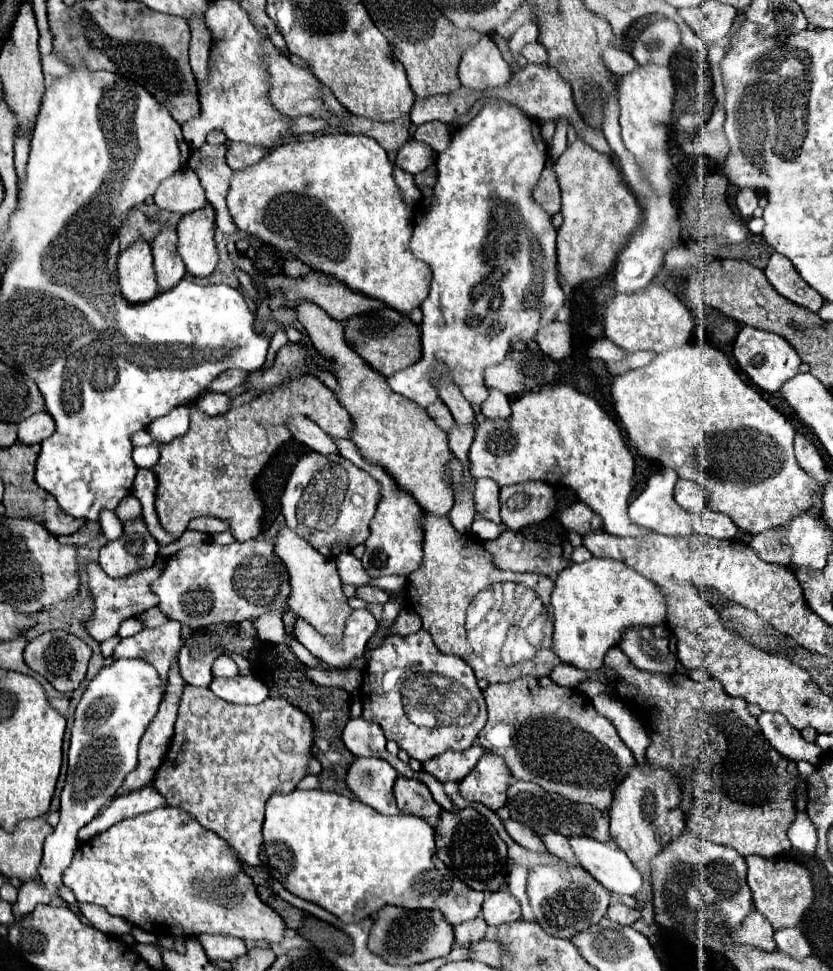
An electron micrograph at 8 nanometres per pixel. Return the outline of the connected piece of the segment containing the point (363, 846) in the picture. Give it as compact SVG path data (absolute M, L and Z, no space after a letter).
M293 790L289 794L273 794L265 808L261 862L269 874L281 882L291 894L319 904L343 922L359 922L379 908L391 904L407 910L439 910L445 920L455 926L473 920L481 912L483 892L465 886L457 876L445 870L435 856L435 832L415 814L383 816L371 806L333 792L323 790Z

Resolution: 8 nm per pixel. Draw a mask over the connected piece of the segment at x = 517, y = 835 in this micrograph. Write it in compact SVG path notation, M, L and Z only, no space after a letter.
M505 818L503 820L503 826L507 830L507 834L517 842L521 844L523 848L529 848L529 850L535 850L535 852L545 852L545 846L541 842L541 838L527 826L511 820L511 818Z

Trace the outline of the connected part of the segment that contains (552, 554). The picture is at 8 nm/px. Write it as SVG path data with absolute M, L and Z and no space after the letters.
M505 530L497 540L483 544L495 558L495 566L515 572L539 572L555 578L567 566L561 546L527 540L519 532Z

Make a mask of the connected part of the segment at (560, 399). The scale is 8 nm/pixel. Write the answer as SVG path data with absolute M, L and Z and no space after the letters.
M545 384L535 392L525 392L511 402L509 418L495 418L477 424L475 440L469 448L469 466L473 466L473 478L493 478L499 486L519 484L525 480L539 480L551 486L571 488L581 502L585 502L595 514L601 516L603 528L615 536L639 536L643 528L633 526L627 518L629 496L633 492L635 458L625 444L619 426L601 410L601 406L581 394L569 384Z

